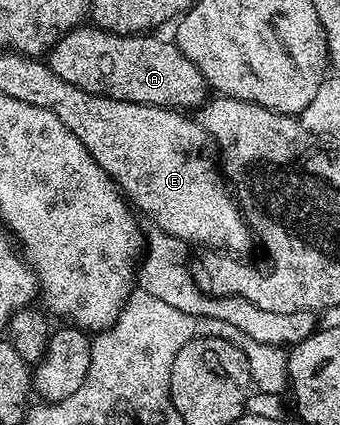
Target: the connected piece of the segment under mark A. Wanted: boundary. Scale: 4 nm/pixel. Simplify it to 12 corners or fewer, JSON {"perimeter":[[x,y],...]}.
{"perimeter":[[70,29],[50,71],[101,97],[200,110],[172,40]]}

